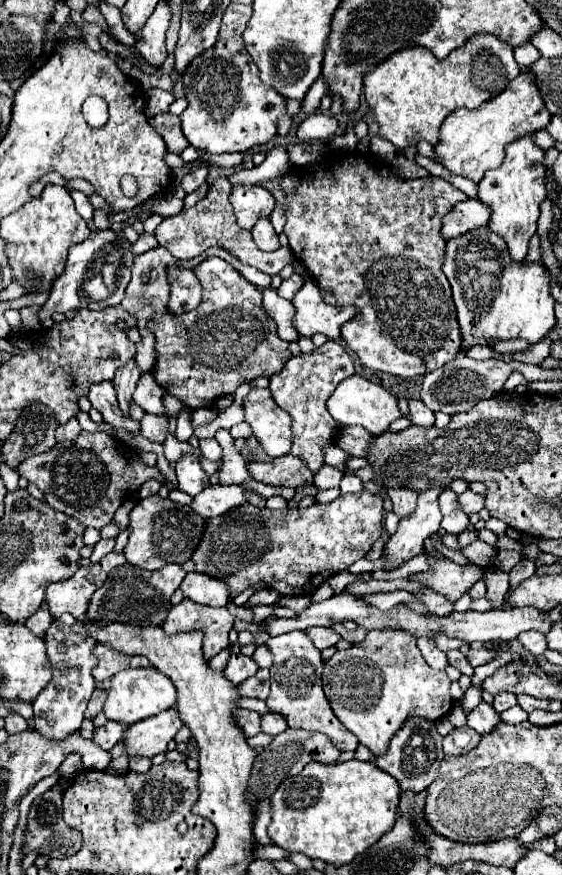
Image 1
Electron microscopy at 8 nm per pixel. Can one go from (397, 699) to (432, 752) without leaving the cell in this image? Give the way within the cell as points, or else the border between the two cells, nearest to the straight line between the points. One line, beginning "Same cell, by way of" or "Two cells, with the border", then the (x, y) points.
Two cells, with the border (373, 758), (383, 757), (388, 752), (391, 740), (396, 736), (396, 733), (400, 732), (400, 729), (403, 729), (409, 718), (419, 717), (434, 722)

